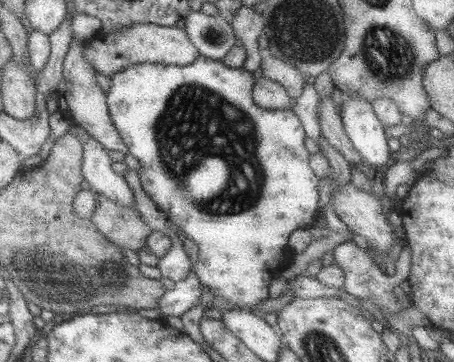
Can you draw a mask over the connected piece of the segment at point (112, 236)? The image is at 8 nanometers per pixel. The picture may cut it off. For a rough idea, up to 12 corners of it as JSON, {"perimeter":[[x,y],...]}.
{"perimeter":[[96,193],[91,220],[116,246],[137,252],[153,231],[132,208]]}

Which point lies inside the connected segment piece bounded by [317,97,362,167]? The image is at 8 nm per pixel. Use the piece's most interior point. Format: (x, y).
(330, 120)

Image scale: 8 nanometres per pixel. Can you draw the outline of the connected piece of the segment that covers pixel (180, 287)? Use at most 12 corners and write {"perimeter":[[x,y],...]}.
{"perimeter":[[194,267],[157,304],[161,315],[181,317],[200,299]]}

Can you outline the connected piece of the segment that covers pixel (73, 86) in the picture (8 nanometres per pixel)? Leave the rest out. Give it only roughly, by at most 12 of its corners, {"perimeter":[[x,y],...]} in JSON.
{"perimeter":[[72,39],[55,88],[58,111],[107,151],[126,155],[97,70]]}

